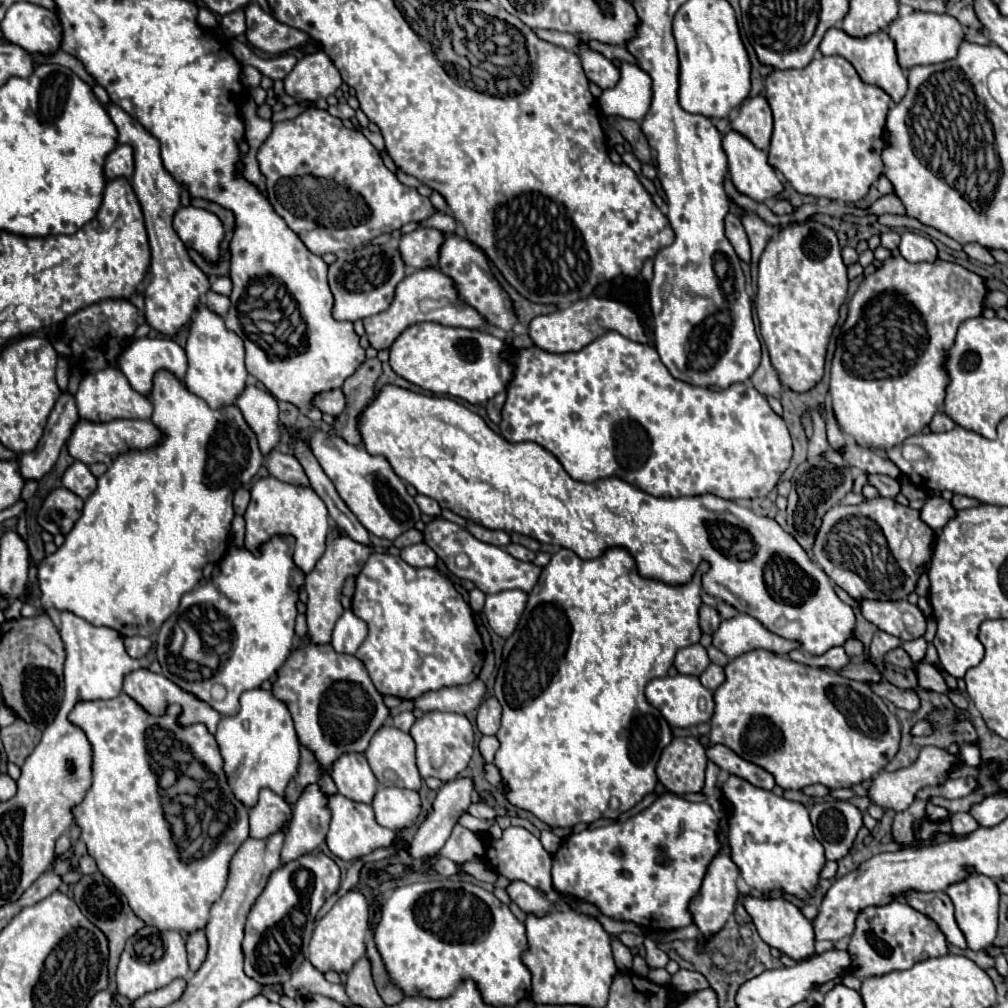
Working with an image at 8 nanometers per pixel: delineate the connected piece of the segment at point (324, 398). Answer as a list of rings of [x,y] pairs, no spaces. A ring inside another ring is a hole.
[[[331,389],[315,397],[315,407],[329,415],[339,415],[345,411],[345,393],[341,389]]]

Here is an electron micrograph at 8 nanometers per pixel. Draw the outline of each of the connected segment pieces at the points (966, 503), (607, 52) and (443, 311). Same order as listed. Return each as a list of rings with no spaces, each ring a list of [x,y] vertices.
[[[953,495],[951,503],[953,503],[957,509],[969,509],[969,507],[979,507],[979,505],[981,505],[981,501],[971,499],[971,497],[965,497],[965,495]]]
[[[587,39],[589,49],[599,51],[601,55],[605,55],[607,59],[621,59],[621,61],[636,64],[636,59],[628,52],[625,51],[623,45],[607,45],[607,43],[597,43],[597,41],[589,41]]]
[[[419,269],[413,275],[407,275],[395,291],[395,301],[389,305],[387,311],[375,315],[375,317],[367,317],[363,319],[365,323],[365,331],[369,337],[371,347],[379,349],[389,349],[395,339],[411,325],[415,323],[425,323],[425,321],[435,321],[441,325],[451,325],[451,327],[465,327],[465,329],[481,329],[487,325],[487,319],[473,309],[471,305],[467,305],[465,301],[459,301],[457,297],[457,289],[455,289],[455,281],[445,275],[439,269]]]

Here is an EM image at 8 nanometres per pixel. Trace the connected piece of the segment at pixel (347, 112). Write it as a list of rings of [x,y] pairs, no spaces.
[[[338,103],[335,106],[329,106],[327,111],[341,120],[351,119],[355,117],[356,111],[351,108],[347,103]]]

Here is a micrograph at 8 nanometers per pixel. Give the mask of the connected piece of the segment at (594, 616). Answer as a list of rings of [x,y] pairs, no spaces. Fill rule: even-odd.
[[[561,549],[551,557],[549,565],[543,567],[539,585],[529,593],[525,613],[523,613],[515,633],[503,645],[503,663],[499,667],[497,679],[495,679],[495,697],[503,707],[501,727],[495,735],[501,743],[499,751],[495,753],[495,767],[501,773],[503,795],[511,805],[533,813],[539,821],[543,821],[551,829],[555,829],[555,827],[573,827],[577,823],[593,823],[597,819],[607,819],[607,817],[619,819],[621,813],[635,807],[645,795],[649,795],[655,789],[655,783],[657,783],[655,765],[659,761],[663,747],[667,747],[671,743],[673,733],[671,733],[671,727],[665,721],[665,717],[647,703],[643,693],[645,693],[645,685],[651,679],[667,675],[669,667],[673,665],[675,653],[681,647],[697,643],[697,625],[699,625],[697,611],[701,607],[701,575],[705,571],[707,571],[707,563],[699,565],[699,571],[695,573],[693,581],[689,581],[687,585],[671,587],[661,581],[639,577],[635,561],[625,549],[607,549],[607,553],[603,553],[603,557],[597,557],[591,561],[579,559],[569,549]],[[613,797],[619,799],[619,807],[615,809],[615,815],[611,815],[611,799]]]

